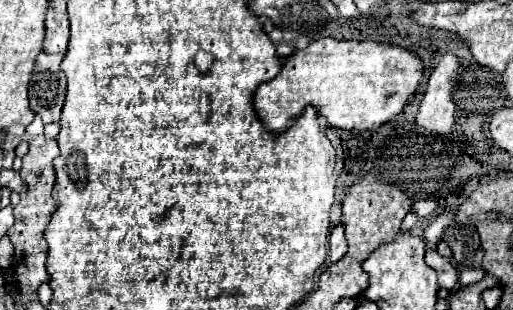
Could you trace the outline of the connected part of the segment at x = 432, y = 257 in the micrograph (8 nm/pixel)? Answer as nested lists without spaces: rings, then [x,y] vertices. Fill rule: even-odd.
[[[428,247],[428,249],[426,249],[426,263],[438,273],[440,287],[444,287],[444,289],[454,289],[454,285],[456,285],[456,281],[458,281],[458,271],[456,271],[456,267],[454,267],[448,259],[444,259],[442,255],[438,255],[436,249]]]

